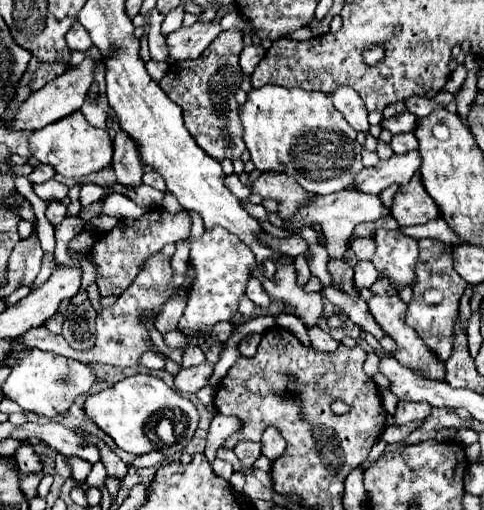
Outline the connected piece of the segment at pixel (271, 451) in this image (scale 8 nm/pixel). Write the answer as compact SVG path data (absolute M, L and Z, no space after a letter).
M268 427L262 433L262 455L266 455L270 461L276 461L276 457L280 457L286 449L286 441L280 437L280 433L272 427Z

